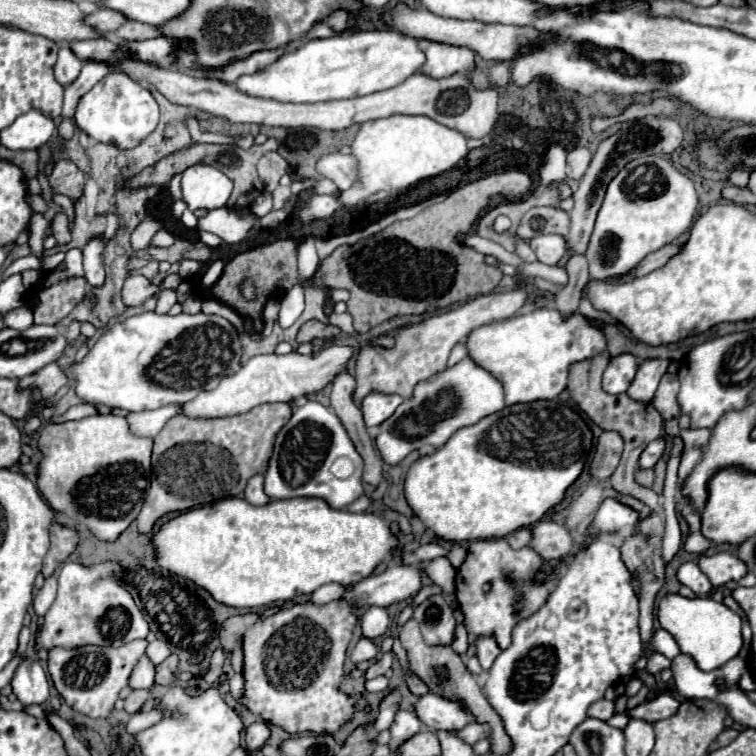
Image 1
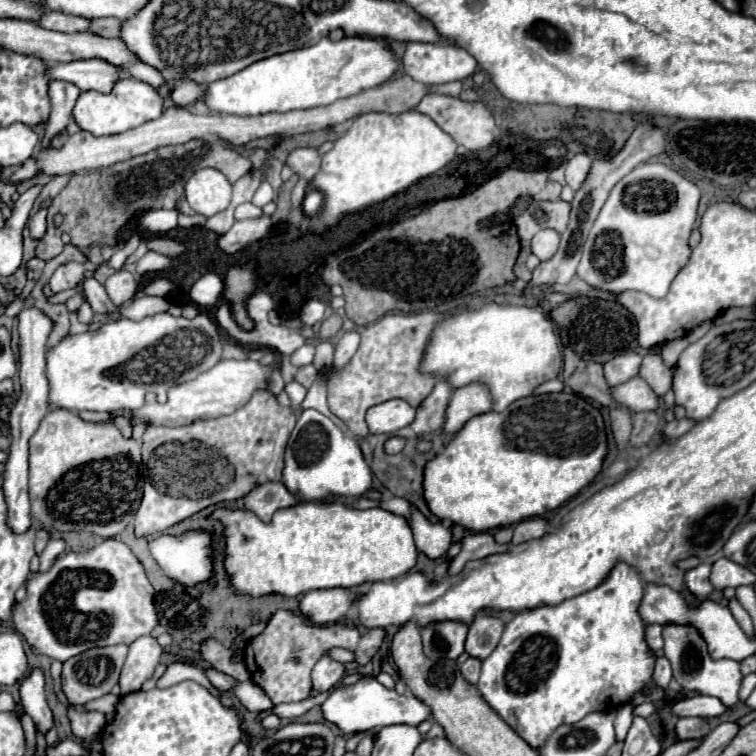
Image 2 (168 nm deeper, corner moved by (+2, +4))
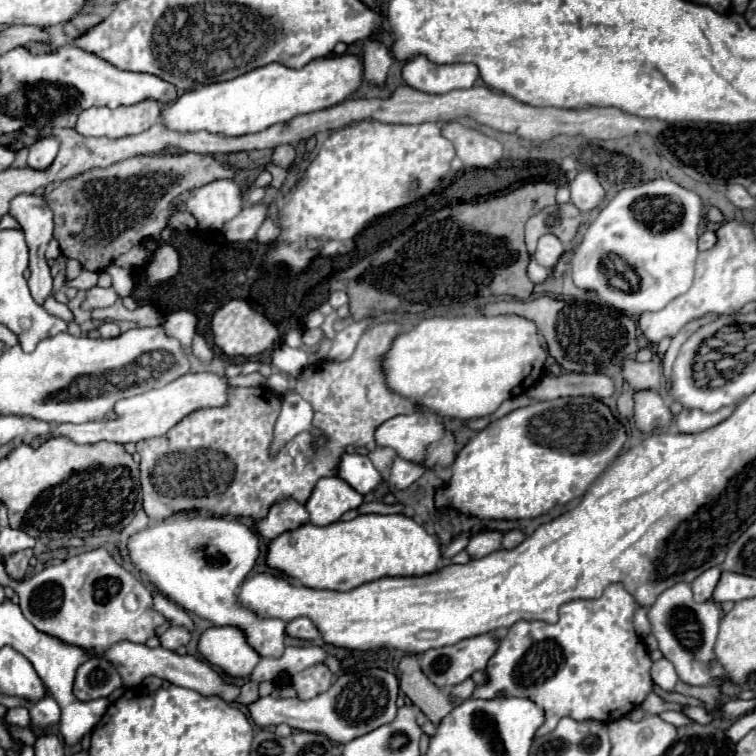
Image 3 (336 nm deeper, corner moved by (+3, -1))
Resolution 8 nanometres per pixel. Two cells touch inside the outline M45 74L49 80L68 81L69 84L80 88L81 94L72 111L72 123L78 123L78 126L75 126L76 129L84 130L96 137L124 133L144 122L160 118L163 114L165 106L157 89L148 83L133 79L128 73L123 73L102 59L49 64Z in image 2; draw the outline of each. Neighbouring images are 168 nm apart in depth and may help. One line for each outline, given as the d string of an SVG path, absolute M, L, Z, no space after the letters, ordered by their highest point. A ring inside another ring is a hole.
M99 58L49 64L45 74L49 80L68 81L69 84L77 85L81 92L94 89L101 93L111 92L116 81L129 76Z
M128 76L116 81L111 92L101 93L101 91L94 89L81 92L74 104L72 123L78 123L78 126L75 126L76 129L84 130L96 137L116 135L134 129L144 122L160 118L164 107L163 98L158 94L157 89L148 83L137 81L132 76Z

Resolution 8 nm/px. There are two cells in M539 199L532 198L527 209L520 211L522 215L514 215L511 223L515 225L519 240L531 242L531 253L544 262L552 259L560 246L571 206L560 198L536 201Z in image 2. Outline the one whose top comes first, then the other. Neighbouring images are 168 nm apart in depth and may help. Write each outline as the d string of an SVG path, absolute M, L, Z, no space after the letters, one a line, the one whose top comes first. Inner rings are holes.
M532 198L527 209L520 211L522 215L520 215L520 217L517 217L517 214L514 215L514 218L511 221L511 223L515 225L520 241L531 242L534 235L542 229L554 229L558 234L564 233L564 230L567 229L571 211L570 202L561 200L560 198L549 198L550 201L536 201L539 199L540 198Z
M542 229L531 239L531 253L536 255L540 262L548 261L554 257L560 246L561 234L554 229Z

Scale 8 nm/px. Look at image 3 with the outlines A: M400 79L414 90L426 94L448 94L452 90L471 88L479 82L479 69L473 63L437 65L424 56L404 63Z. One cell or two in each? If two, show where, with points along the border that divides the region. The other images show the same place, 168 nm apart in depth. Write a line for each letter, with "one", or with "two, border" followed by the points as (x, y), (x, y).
A: one

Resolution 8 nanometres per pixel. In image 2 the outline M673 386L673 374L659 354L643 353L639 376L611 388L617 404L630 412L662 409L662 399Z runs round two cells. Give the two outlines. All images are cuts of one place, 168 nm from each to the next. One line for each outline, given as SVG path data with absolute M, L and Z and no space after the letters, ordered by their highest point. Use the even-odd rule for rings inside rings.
M643 353L639 377L645 379L659 398L663 399L673 386L673 374L659 354Z
M634 377L622 385L611 388L611 391L617 404L630 412L650 412L662 409L662 399L654 393L652 387L642 377Z

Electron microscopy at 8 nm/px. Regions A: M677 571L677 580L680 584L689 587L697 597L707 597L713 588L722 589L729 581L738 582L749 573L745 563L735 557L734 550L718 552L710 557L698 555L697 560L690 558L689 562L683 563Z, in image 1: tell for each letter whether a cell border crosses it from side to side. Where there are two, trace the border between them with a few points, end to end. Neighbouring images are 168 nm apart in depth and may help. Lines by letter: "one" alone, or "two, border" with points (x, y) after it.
A: two, border (697, 560), (699, 568), (707, 576), (709, 583), (713, 587)

